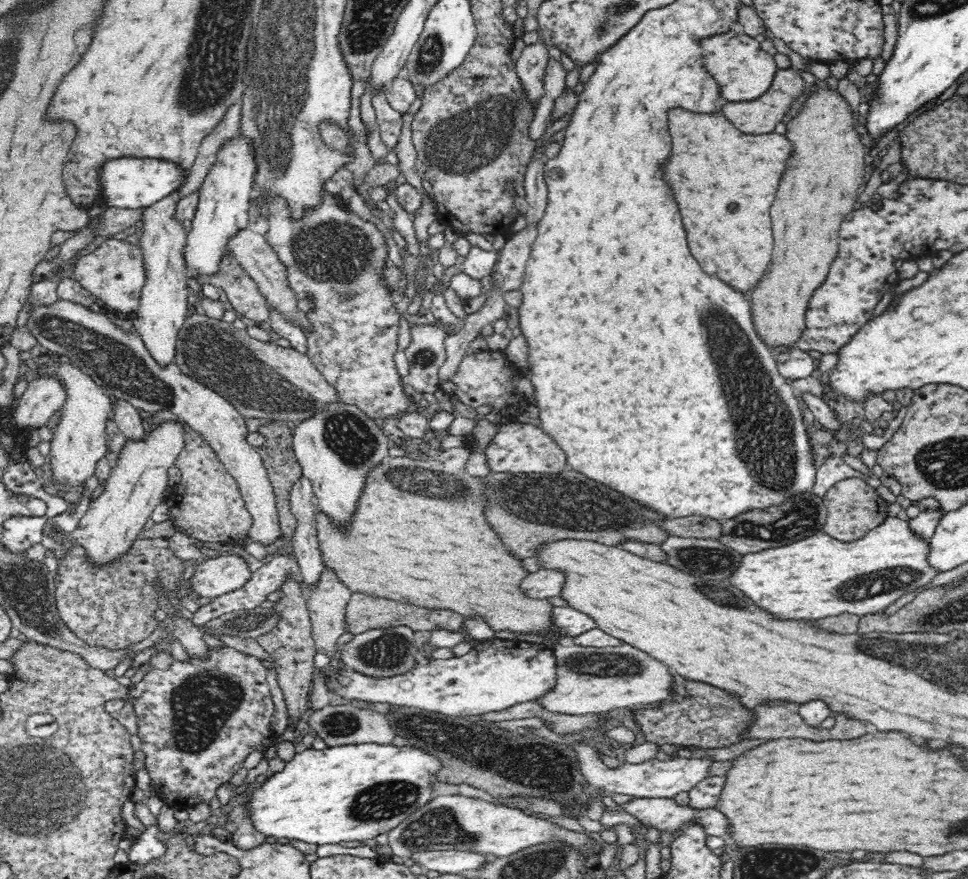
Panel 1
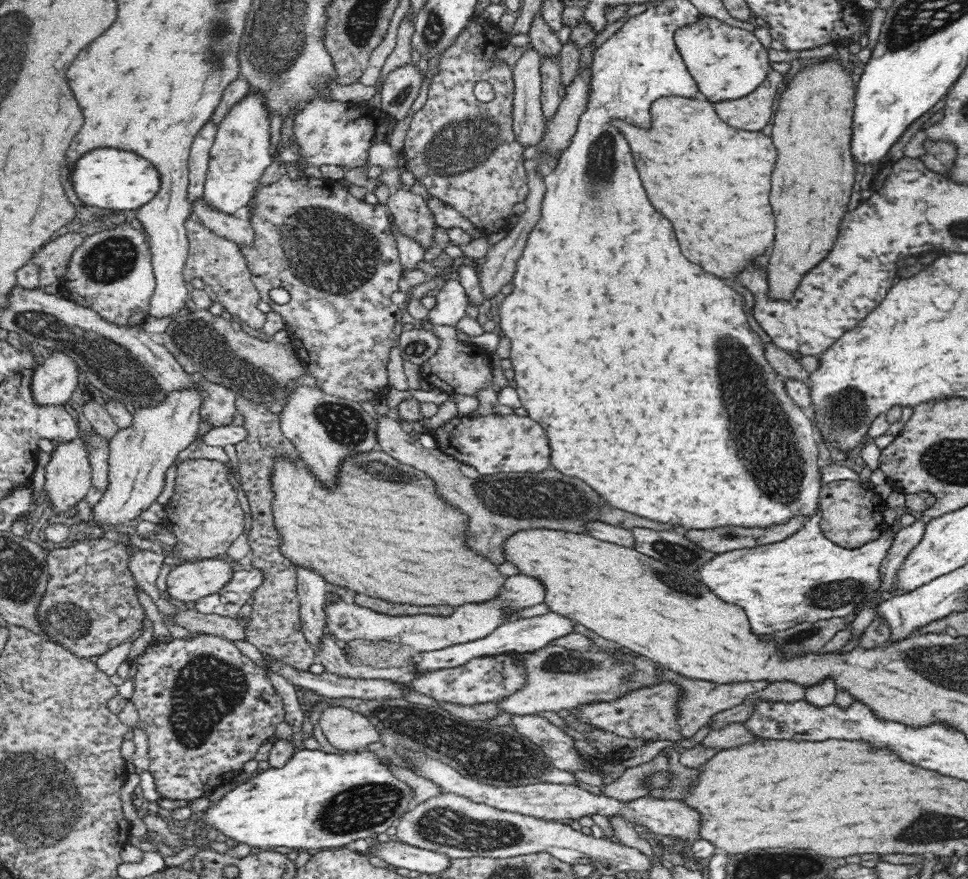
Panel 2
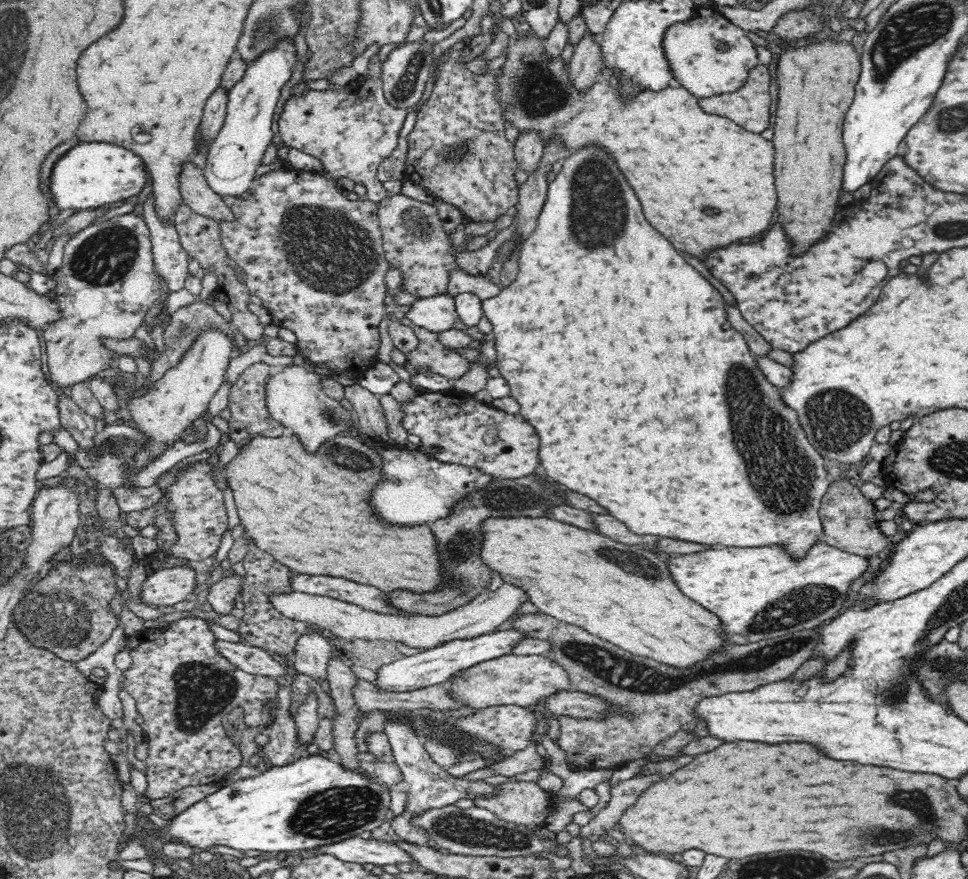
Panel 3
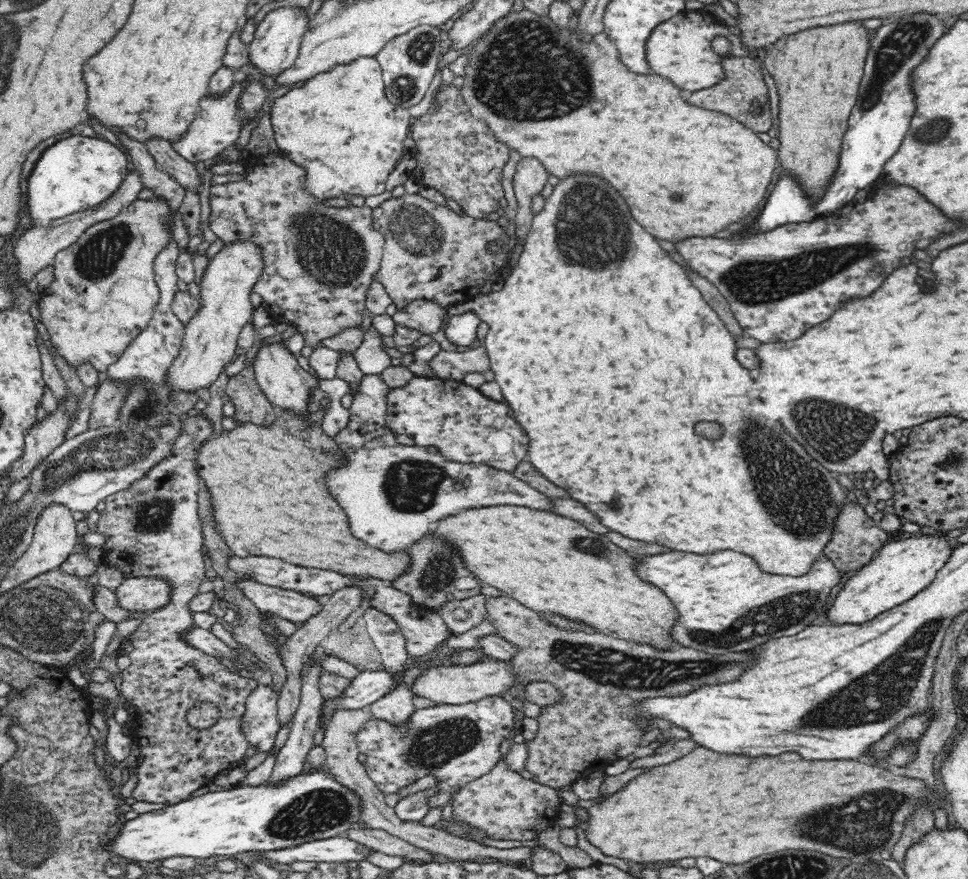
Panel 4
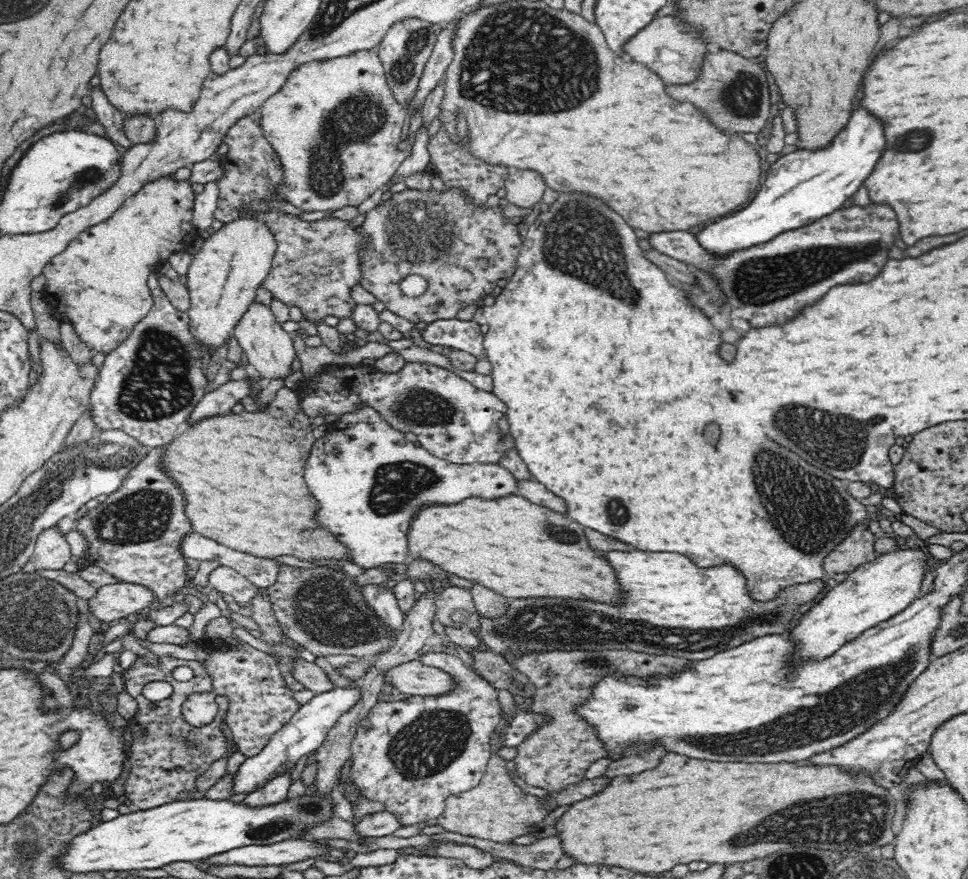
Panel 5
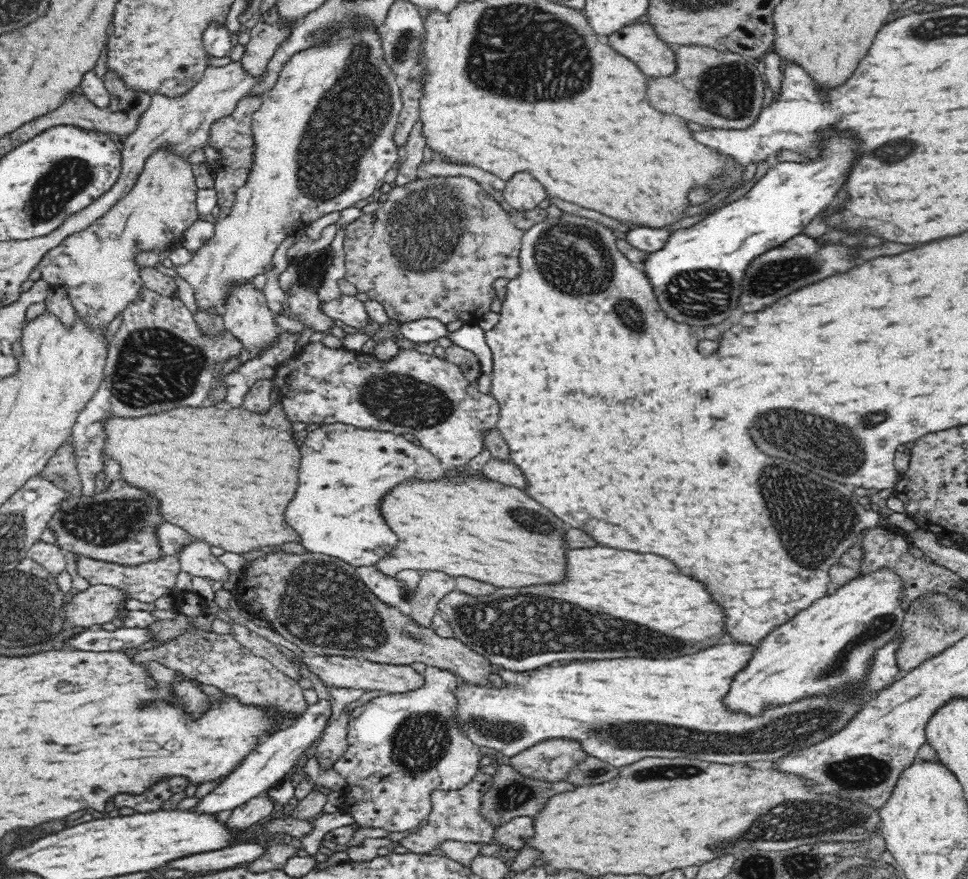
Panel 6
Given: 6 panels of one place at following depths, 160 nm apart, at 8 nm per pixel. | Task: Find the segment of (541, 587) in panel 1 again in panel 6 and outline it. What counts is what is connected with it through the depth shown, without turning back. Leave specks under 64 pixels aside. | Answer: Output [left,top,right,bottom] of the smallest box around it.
[176,539,228,584]

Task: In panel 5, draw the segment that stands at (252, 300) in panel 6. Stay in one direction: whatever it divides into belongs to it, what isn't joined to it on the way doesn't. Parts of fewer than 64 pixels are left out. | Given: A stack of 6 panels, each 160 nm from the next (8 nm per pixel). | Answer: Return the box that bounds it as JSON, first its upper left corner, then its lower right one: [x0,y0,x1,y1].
[232,301,295,378]

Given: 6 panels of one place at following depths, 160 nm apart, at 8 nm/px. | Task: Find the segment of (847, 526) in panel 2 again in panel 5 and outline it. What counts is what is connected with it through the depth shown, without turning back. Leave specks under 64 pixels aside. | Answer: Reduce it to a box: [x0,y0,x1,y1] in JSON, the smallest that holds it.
[823,525,877,584]

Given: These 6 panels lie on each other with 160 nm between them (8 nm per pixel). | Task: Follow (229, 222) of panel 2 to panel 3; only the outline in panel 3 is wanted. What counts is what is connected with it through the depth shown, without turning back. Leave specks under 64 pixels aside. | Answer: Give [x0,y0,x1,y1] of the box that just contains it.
[178,158,234,221]

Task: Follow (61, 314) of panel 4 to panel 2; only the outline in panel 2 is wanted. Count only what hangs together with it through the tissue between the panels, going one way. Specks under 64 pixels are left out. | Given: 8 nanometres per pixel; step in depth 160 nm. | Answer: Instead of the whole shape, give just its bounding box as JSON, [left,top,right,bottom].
[31,222,155,404]

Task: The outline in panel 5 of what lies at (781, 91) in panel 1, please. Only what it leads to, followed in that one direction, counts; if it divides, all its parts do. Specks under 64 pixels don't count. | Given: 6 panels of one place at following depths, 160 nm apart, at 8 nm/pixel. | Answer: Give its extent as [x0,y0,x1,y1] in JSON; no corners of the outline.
[666,48,770,134]

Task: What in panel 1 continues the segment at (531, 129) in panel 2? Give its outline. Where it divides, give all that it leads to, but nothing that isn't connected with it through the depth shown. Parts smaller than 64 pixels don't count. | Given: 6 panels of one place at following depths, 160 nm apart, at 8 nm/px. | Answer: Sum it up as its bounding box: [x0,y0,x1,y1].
[515,43,548,108]

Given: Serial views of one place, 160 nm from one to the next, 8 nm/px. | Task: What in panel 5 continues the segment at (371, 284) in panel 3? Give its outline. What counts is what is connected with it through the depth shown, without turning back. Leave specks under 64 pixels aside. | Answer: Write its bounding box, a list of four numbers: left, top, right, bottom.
[214,110,365,322]

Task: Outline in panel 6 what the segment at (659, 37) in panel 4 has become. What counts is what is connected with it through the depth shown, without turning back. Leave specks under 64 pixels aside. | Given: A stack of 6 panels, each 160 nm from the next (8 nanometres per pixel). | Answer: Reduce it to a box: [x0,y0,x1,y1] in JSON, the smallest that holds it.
[604,23,675,78]

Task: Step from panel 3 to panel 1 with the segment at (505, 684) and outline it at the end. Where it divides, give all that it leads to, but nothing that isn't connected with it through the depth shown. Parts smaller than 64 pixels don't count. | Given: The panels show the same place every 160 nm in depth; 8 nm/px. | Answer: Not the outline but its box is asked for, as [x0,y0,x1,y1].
[532,643,676,715]

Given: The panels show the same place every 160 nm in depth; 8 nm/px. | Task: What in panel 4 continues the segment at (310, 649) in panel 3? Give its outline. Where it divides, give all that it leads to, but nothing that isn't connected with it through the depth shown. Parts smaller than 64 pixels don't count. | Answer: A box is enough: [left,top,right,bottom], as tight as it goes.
[267,663,325,785]

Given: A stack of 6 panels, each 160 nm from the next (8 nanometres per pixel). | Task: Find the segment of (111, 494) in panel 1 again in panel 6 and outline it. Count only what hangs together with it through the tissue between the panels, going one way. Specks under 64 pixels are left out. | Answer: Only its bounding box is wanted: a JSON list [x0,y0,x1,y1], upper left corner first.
[170,19,403,312]

